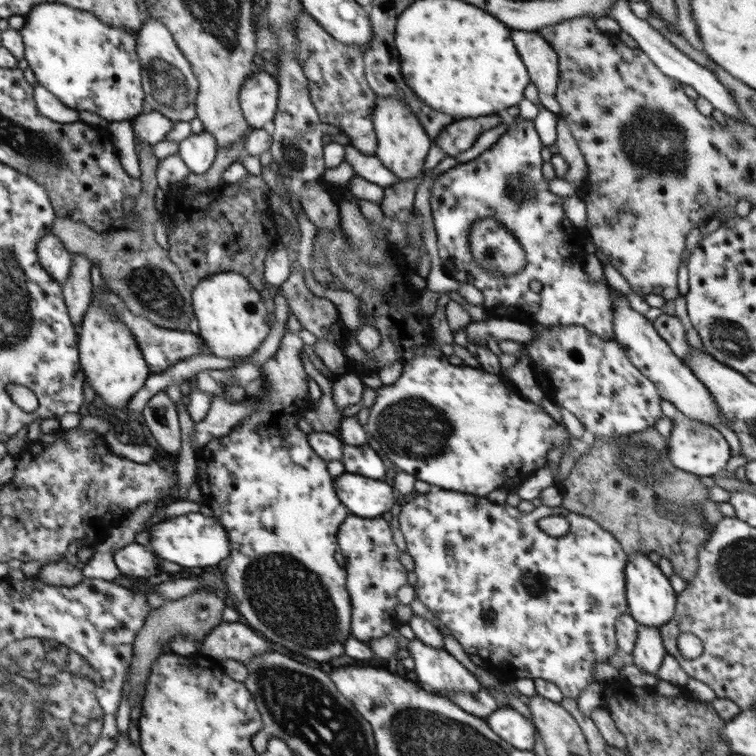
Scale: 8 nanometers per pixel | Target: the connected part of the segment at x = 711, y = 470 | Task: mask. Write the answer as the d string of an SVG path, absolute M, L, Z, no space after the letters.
M685 415L679 416L674 421L674 428L667 438L669 445L669 460L680 470L695 474L696 476L713 476L722 473L726 463L734 453L724 436L712 426L702 424L698 420L692 420Z

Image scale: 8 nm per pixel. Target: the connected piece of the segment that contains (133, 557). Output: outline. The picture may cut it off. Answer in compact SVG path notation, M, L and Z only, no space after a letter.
M129 542L122 548L117 548L113 556L113 562L118 571L134 578L158 574L158 557L148 548L136 542Z

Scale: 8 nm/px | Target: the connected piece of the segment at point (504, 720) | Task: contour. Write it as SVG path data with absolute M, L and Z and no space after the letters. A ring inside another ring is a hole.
M504 707L486 718L489 727L508 744L521 751L532 751L537 728L530 719L512 707Z

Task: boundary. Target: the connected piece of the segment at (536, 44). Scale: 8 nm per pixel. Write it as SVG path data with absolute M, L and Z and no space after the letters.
M511 29L512 40L529 74L536 85L544 108L559 114L560 103L556 100L558 87L558 54L552 45L537 31Z

